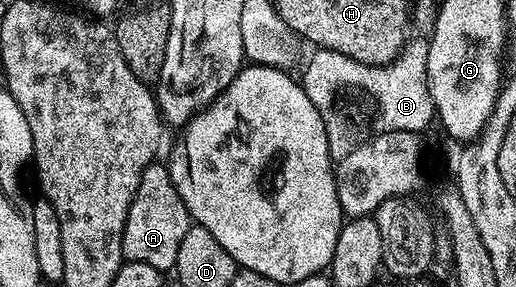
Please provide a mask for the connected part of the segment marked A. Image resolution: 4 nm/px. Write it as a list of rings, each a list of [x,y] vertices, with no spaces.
[[[167,164],[148,165],[146,171],[142,171],[142,179],[138,179],[138,191],[134,191],[134,199],[126,215],[126,227],[122,235],[125,261],[150,263],[150,267],[158,267],[161,271],[175,270],[178,247],[193,224],[186,203],[182,203],[182,195],[178,195],[178,187],[174,187],[170,179]]]

